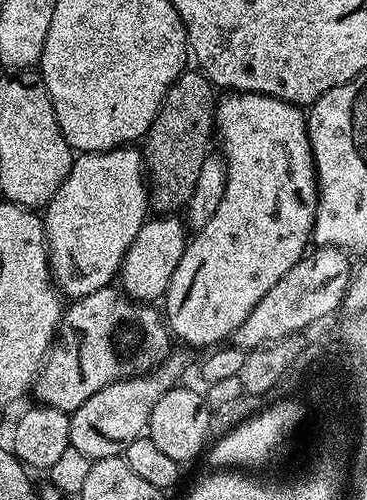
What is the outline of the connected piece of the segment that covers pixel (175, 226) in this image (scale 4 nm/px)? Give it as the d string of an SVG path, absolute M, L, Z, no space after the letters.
M155 216L143 223L137 232L129 252L125 256L117 275L118 285L128 298L137 302L154 303L154 298L162 299L167 293L173 272L183 255L183 249L189 241L189 231L182 221L175 216Z

